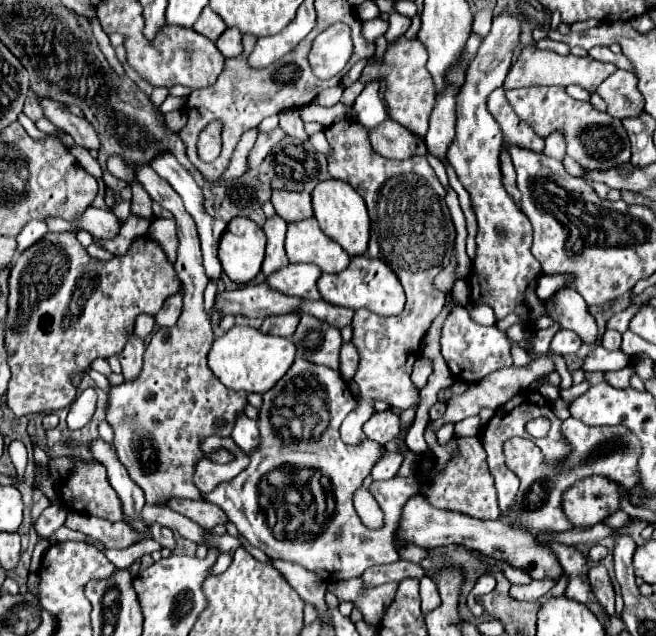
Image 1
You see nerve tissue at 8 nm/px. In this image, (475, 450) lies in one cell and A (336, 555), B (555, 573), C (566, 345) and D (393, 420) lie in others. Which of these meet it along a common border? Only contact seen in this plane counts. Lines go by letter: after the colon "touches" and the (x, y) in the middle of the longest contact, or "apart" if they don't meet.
A: touches (421, 481)
B: touches (456, 510)
C: apart
D: apart

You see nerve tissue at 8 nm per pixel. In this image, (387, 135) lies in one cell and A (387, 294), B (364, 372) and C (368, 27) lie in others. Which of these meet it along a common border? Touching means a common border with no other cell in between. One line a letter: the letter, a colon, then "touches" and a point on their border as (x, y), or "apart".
A: apart
B: touches (386, 156)
C: apart

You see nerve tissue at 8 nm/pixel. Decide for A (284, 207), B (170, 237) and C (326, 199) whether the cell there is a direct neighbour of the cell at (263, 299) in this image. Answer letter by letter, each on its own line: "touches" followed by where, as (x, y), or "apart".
A: apart
B: apart
C: apart

